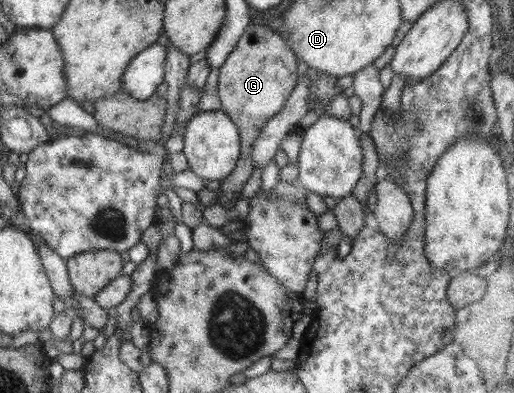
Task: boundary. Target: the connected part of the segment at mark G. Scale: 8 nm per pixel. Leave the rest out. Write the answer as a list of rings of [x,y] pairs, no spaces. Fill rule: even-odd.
[[[250,23],[226,58],[224,65],[219,67],[218,97],[221,109],[232,123],[238,126],[241,145],[241,154],[232,174],[221,181],[220,195],[218,195],[218,205],[221,207],[231,209],[239,201],[239,193],[253,171],[253,159],[249,152],[253,141],[260,135],[265,123],[284,107],[299,80],[296,57],[280,30],[272,30],[260,23]]]

